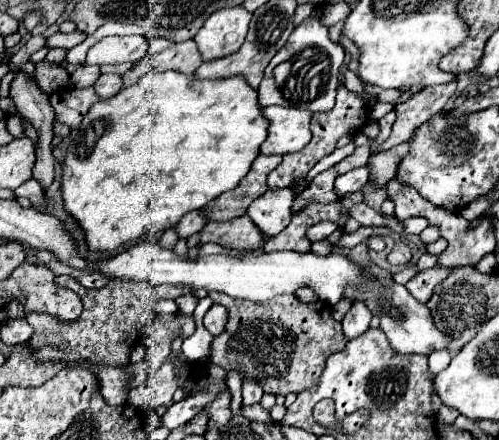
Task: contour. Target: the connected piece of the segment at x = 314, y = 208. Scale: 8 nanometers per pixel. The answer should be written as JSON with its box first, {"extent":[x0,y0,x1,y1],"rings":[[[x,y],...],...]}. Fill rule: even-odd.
{"extent":[263,199,343,251],"rings":[[[337,199],[329,205],[317,203],[315,205],[305,205],[301,211],[297,211],[291,219],[291,223],[275,237],[265,241],[263,251],[283,251],[283,249],[293,249],[293,251],[309,251],[311,241],[307,239],[307,229],[323,219],[339,221],[343,213],[343,203]]]}

